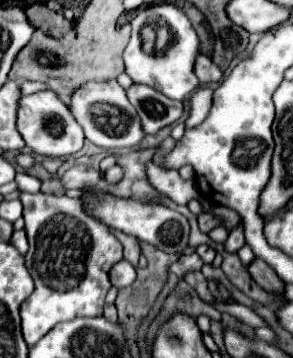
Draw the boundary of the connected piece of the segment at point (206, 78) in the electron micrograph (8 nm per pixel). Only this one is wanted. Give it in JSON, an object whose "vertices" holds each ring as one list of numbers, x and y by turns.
{"vertices":[[198,55,198,59,196,59,196,75,198,75,198,79,200,79,200,83,204,87,208,87,208,85,212,85,212,83,216,83,216,81,220,81,224,77,222,69,206,55]]}

